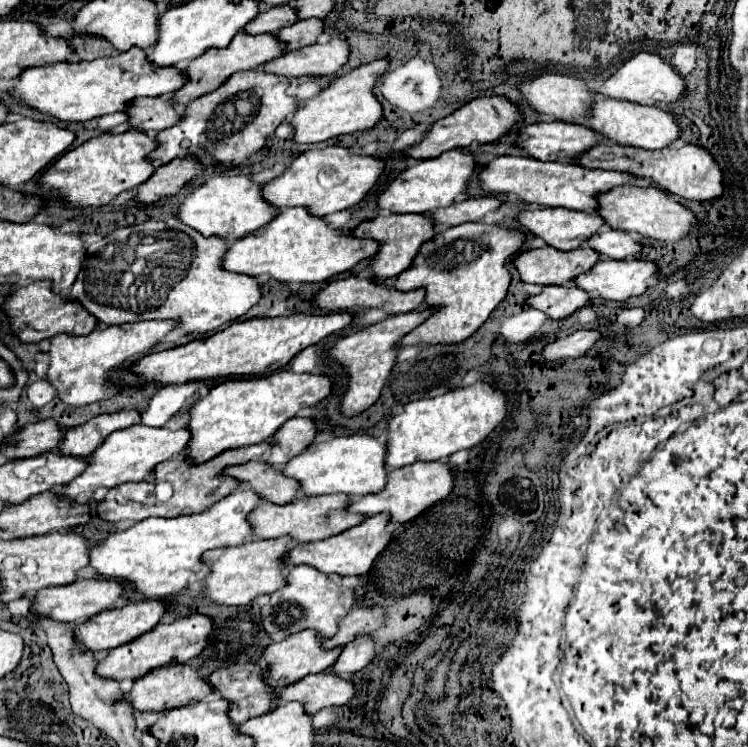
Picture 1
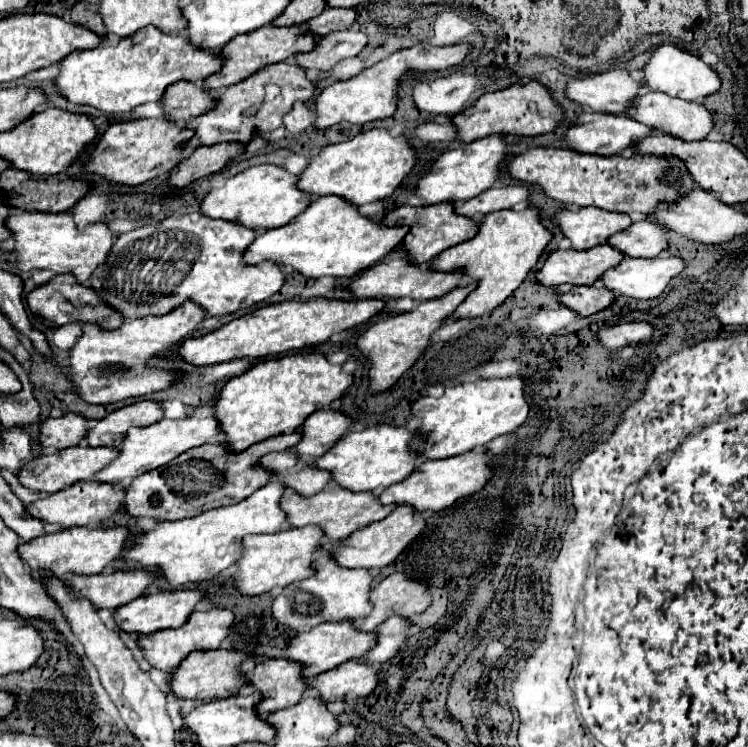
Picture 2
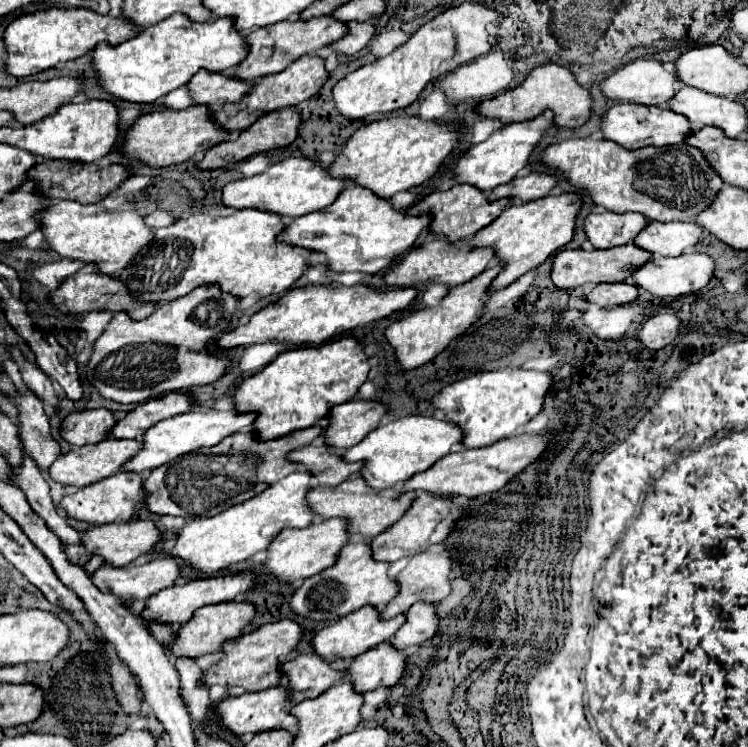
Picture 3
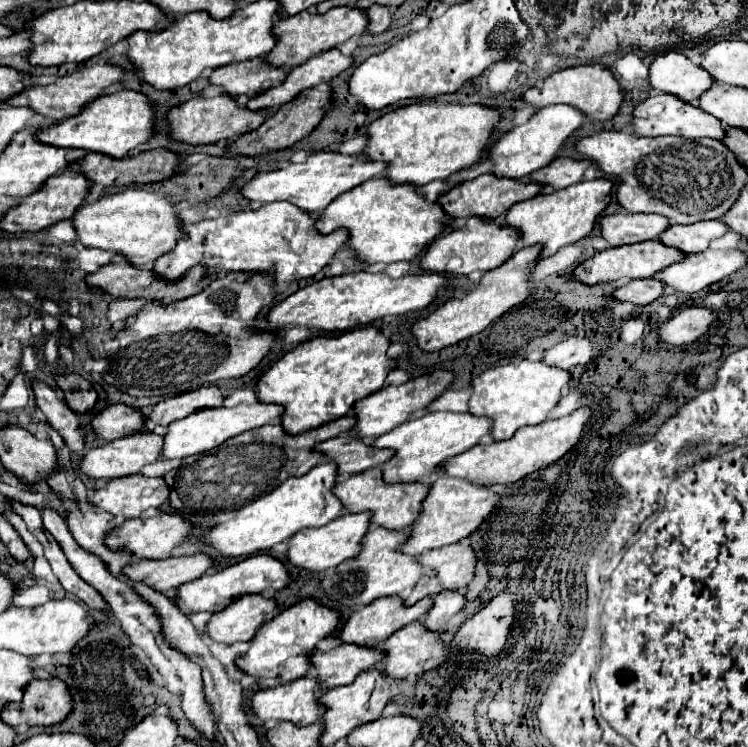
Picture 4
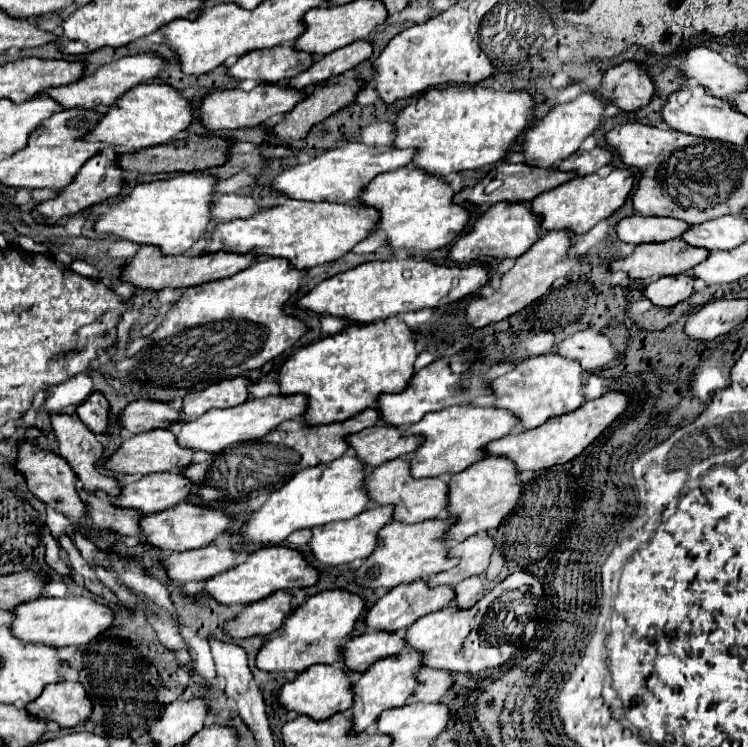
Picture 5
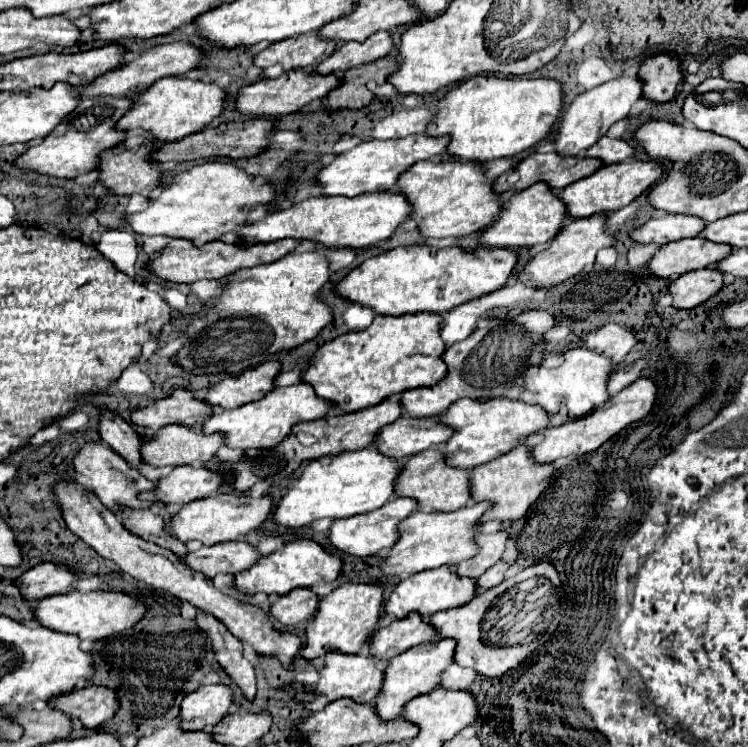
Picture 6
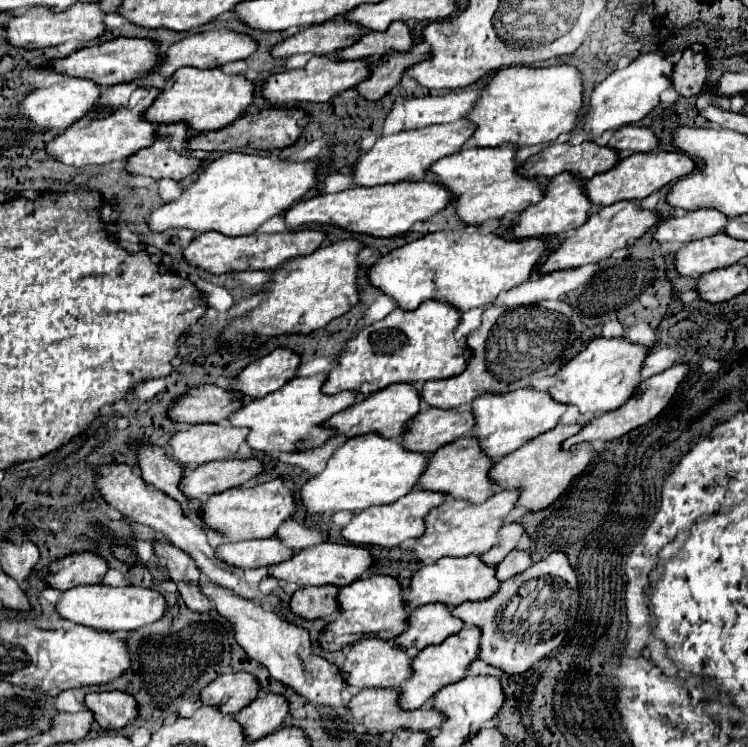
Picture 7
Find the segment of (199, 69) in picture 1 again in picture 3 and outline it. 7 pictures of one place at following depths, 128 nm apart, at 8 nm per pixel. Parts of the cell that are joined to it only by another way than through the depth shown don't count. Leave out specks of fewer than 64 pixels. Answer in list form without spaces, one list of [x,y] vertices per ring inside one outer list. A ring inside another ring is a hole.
[[[320,16],[310,20],[288,20],[280,24],[272,24],[272,28],[258,28],[256,32],[250,32],[246,42],[250,46],[250,52],[242,64],[238,64],[236,76],[242,80],[256,80],[260,76],[276,74],[284,70],[292,60],[298,60],[302,54],[314,54],[322,46],[334,44],[340,40],[340,36],[348,34],[348,22],[334,20],[334,16]]]

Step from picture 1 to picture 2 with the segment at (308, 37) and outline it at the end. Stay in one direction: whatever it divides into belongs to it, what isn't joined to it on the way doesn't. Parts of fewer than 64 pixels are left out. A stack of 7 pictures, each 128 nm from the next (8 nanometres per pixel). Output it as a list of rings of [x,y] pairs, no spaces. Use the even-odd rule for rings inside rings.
[[[326,8],[316,20],[308,20],[304,26],[314,36],[326,36],[336,30],[348,30],[356,22],[354,8]]]

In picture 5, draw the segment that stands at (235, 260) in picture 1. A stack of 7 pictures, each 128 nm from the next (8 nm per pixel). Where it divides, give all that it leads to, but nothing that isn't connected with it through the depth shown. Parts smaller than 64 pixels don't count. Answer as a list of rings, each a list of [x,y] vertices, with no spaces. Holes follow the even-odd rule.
[[[412,164],[376,176],[362,192],[360,202],[380,210],[382,218],[378,228],[386,232],[394,250],[410,248],[412,252],[420,252],[448,246],[458,240],[472,222],[470,208],[454,202],[454,190],[444,178],[432,176]]]

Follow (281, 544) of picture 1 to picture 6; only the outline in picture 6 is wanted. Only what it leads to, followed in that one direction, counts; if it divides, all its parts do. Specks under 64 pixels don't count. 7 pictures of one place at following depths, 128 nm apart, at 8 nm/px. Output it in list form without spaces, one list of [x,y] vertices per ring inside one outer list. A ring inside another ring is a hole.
[[[396,496],[376,512],[366,512],[360,516],[350,516],[348,520],[336,520],[330,528],[330,542],[334,548],[342,552],[350,552],[354,556],[372,556],[384,548],[392,548],[396,540],[400,538],[400,520],[410,516],[418,508],[416,500],[408,496]]]

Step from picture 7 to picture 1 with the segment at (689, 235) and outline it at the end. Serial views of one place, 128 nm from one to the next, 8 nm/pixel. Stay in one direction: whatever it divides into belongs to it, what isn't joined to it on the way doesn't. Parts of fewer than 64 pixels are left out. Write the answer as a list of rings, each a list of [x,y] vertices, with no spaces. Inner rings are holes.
[[[536,208],[518,216],[520,228],[528,230],[558,250],[576,250],[588,236],[604,226],[598,212],[576,212],[568,208]]]

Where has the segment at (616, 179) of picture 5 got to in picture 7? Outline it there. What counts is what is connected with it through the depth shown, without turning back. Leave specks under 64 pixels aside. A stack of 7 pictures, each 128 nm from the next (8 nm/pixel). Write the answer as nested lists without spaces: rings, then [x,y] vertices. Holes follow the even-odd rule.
[[[666,150],[648,152],[648,154],[638,152],[620,160],[612,170],[604,174],[596,174],[594,178],[586,180],[584,188],[594,206],[598,204],[610,206],[620,200],[644,200],[646,196],[658,192],[660,188],[676,182],[680,176],[688,176],[692,168],[696,168],[696,164],[692,164],[692,158],[684,156],[684,152],[666,152]]]

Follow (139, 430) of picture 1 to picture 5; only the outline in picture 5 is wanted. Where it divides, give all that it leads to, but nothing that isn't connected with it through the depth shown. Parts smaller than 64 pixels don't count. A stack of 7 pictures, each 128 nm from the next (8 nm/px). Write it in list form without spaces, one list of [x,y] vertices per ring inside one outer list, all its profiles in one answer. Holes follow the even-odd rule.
[[[278,394],[278,396],[258,398],[258,400],[252,398],[240,406],[226,408],[226,410],[212,410],[192,422],[184,422],[178,434],[178,444],[184,448],[206,450],[206,452],[218,454],[232,444],[244,444],[248,440],[260,440],[260,436],[268,436],[268,432],[272,432],[276,424],[302,416],[306,408],[308,408],[308,400],[304,394],[288,394],[288,396]]]

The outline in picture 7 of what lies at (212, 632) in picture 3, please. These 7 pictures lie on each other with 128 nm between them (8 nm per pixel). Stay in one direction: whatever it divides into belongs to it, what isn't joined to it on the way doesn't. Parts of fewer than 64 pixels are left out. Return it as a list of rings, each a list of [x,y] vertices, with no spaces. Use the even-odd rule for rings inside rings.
[[[334,584],[324,586],[304,586],[292,594],[290,608],[292,612],[314,620],[314,618],[328,618],[340,612],[336,604],[338,588]]]

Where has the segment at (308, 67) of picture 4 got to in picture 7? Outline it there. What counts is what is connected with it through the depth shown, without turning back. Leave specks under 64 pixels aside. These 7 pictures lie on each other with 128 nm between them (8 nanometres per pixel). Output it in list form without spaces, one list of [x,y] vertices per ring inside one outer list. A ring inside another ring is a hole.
[[[406,22],[390,24],[384,32],[368,32],[352,46],[344,48],[338,58],[342,60],[358,60],[358,58],[372,58],[382,56],[388,52],[408,52],[414,46],[412,30]]]

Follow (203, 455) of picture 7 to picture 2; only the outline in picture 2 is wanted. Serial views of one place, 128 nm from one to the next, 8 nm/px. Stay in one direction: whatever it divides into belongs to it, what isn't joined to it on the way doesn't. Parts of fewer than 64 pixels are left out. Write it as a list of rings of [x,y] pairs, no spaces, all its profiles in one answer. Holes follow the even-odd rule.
[[[74,446],[74,448],[66,448],[66,450],[58,450],[54,454],[44,454],[44,456],[36,456],[34,460],[30,460],[28,464],[22,466],[18,480],[22,486],[32,488],[32,490],[40,490],[40,492],[58,492],[64,490],[72,484],[78,482],[86,482],[92,480],[92,476],[96,472],[100,472],[100,468],[106,468],[110,464],[110,460],[116,458],[116,448],[88,448],[88,446]]]

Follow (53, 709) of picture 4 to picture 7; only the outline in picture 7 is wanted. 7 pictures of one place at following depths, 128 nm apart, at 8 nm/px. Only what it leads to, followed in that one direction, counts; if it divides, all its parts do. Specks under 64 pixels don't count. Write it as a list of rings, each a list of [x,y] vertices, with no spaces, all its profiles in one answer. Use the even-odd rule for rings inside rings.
[[[126,692],[88,694],[86,706],[94,712],[96,724],[102,726],[104,730],[126,728],[140,714],[136,698]]]

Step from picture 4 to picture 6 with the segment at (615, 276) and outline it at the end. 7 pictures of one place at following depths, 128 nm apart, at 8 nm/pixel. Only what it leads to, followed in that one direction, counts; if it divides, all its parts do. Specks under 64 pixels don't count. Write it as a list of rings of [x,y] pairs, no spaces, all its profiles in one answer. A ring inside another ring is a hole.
[[[702,236],[678,240],[662,246],[660,252],[654,254],[650,262],[650,272],[654,272],[660,278],[676,278],[692,270],[714,266],[730,252],[732,246],[716,244],[704,240]]]

